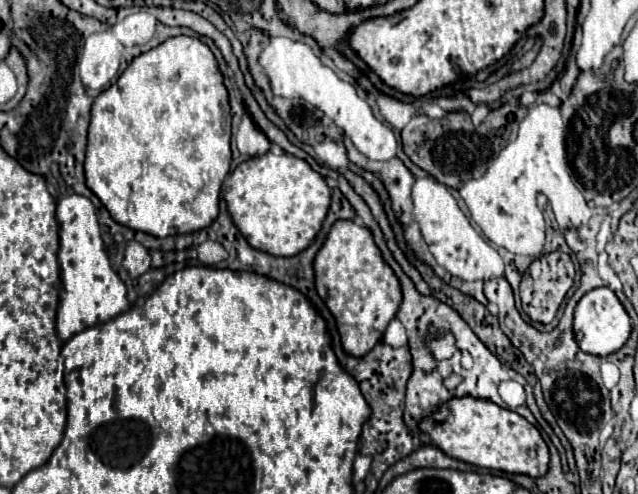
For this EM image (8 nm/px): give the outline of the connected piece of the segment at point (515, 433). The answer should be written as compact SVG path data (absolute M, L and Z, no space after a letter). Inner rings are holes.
M453 397L451 401L445 401L443 405L439 405L431 415L423 417L419 421L419 431L423 431L425 435L429 435L431 443L435 447L439 447L445 455L477 465L477 467L485 467L485 469L497 469L497 471L505 471L505 473L525 473L529 477L541 477L547 471L547 463L549 463L549 449L541 437L541 433L521 415L517 415L511 409L503 409L499 405L495 405L493 401L479 401L477 397ZM529 449L535 449L535 457L529 455Z

